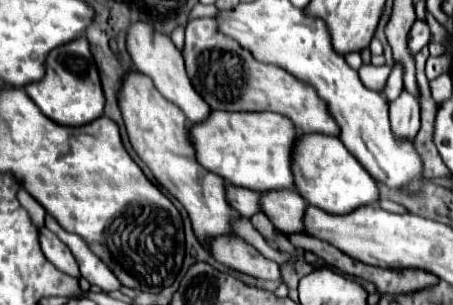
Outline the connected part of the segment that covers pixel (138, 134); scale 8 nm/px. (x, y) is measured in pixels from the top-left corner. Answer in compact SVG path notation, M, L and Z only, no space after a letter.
M137 71L123 79L121 89L123 91L119 91L119 107L133 149L151 169L153 177L187 209L199 243L207 249L215 237L237 235L233 229L233 221L241 219L241 215L229 205L223 179L199 165L193 143L189 139L191 123L187 121L187 117L183 117L183 113L173 103L165 101L161 93L155 91L149 77L143 77Z

